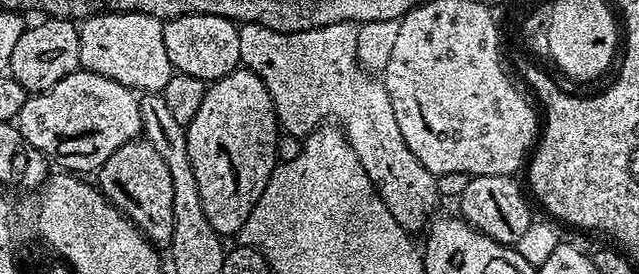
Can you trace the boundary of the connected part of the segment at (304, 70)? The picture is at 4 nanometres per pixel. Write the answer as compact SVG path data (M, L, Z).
M244 22L238 26L240 36L240 63L250 70L268 88L274 100L274 108L281 129L290 136L305 136L319 124L325 123L329 114L338 117L337 125L344 131L347 140L352 144L364 172L378 189L378 194L386 201L388 212L405 230L425 231L431 221L434 209L438 206L439 179L410 151L400 134L400 124L396 124L396 112L392 112L392 100L386 91L385 81L378 82L373 73L362 69L358 60L358 26L353 22L337 22L327 26L317 26L311 30L293 30L283 34L258 22Z

